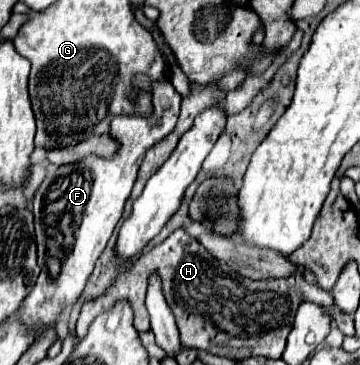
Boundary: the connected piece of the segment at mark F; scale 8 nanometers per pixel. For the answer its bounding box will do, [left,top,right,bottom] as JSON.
[18,74,180,328]

